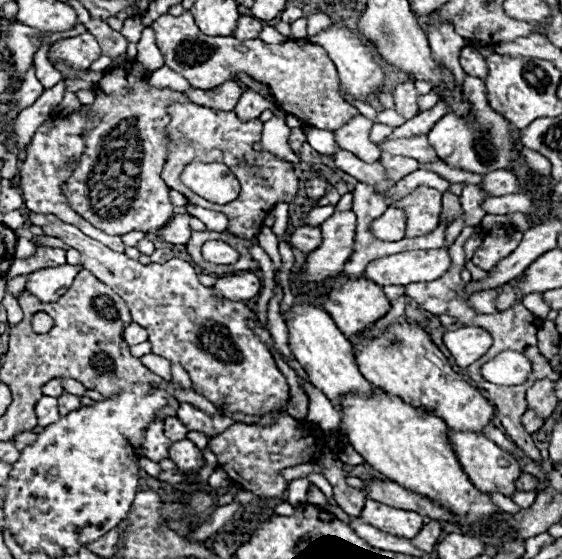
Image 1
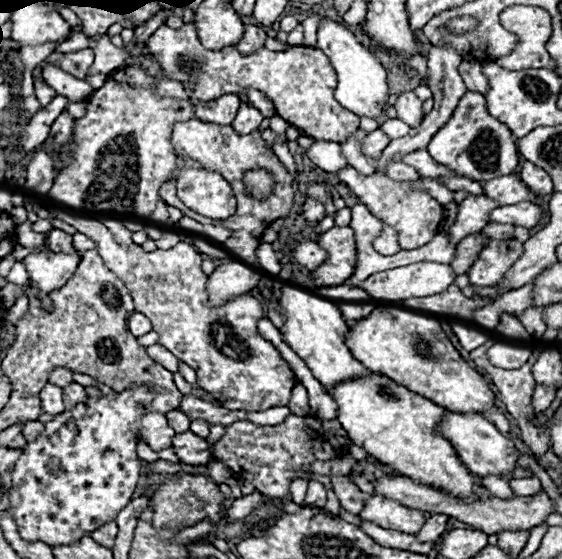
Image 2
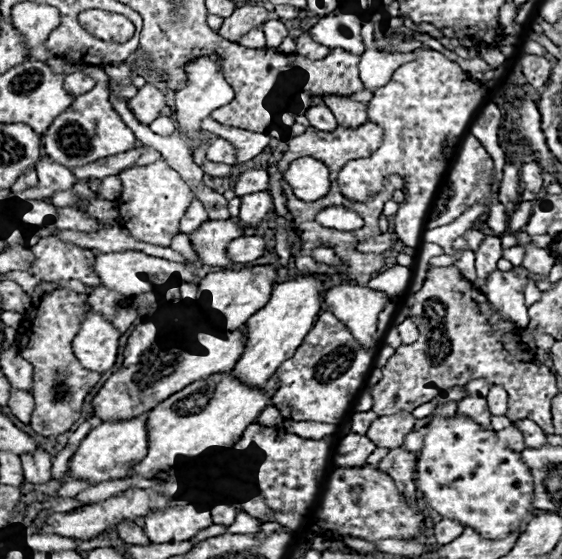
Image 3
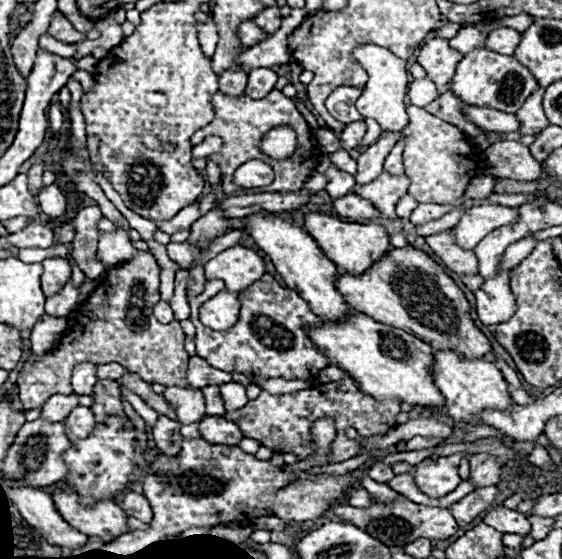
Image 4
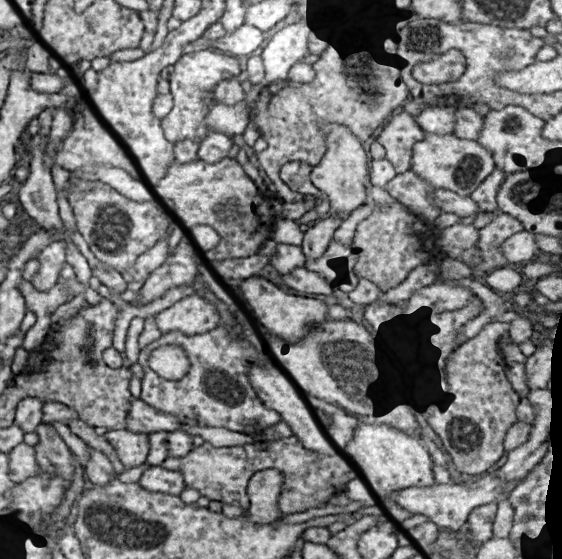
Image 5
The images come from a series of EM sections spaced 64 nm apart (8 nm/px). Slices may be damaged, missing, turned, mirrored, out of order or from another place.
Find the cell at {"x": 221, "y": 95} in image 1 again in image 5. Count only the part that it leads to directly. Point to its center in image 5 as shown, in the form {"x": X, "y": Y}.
{"x": 186, "y": 152}

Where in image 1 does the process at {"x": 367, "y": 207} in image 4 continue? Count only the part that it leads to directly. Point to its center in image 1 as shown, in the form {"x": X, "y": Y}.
{"x": 306, "y": 239}

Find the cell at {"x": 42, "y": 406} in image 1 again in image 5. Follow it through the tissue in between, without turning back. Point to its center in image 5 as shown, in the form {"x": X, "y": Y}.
{"x": 28, "y": 414}

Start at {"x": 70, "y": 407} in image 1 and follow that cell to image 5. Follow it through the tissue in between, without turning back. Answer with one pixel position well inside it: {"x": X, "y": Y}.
{"x": 56, "y": 459}

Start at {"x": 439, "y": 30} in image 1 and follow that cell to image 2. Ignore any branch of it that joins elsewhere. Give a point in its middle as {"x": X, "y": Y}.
{"x": 447, "y": 85}

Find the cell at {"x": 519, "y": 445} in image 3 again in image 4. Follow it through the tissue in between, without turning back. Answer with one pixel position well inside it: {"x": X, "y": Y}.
{"x": 81, "y": 422}

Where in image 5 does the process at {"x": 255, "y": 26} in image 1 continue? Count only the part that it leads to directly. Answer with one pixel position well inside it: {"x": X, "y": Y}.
{"x": 231, "y": 94}

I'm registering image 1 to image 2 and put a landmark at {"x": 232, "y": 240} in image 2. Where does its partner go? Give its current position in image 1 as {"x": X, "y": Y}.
{"x": 235, "y": 225}

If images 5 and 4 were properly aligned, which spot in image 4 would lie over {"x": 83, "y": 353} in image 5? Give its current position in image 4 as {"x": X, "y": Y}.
{"x": 134, "y": 311}

